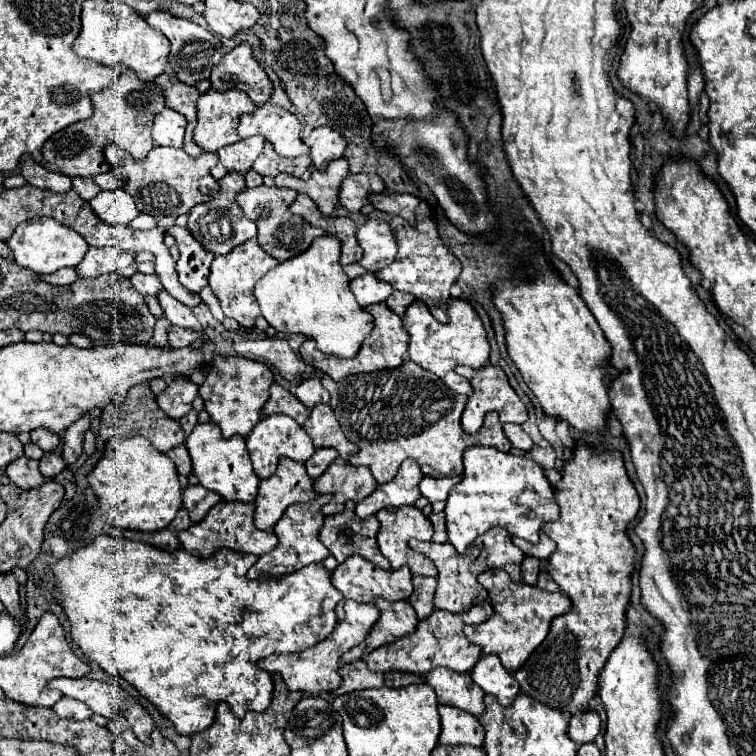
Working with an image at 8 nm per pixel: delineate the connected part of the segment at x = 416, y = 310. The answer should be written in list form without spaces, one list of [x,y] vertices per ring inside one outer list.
[[[415,300],[407,312],[403,314],[403,330],[409,334],[407,354],[421,368],[431,370],[439,378],[443,378],[449,370],[463,364],[469,368],[483,368],[489,360],[489,342],[481,318],[473,310],[473,306],[465,300],[449,300],[447,302],[449,324],[439,324],[427,310],[427,306]]]

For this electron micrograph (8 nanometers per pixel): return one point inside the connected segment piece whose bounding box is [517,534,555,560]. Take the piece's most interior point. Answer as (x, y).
(542, 550)

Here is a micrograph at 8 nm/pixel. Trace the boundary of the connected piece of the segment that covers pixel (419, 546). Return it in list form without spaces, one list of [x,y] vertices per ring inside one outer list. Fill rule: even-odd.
[[[411,540],[409,546],[423,556],[431,558],[439,570],[439,584],[435,592],[435,608],[449,610],[449,612],[463,612],[465,608],[471,608],[475,604],[475,598],[479,598],[479,582],[477,576],[487,570],[487,562],[483,562],[483,556],[479,552],[479,544],[471,544],[465,554],[459,554],[449,542],[437,544],[437,542],[419,542]]]

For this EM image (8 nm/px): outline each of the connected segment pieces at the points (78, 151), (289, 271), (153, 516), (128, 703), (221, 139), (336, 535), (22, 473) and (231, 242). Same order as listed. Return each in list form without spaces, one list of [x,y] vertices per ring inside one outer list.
[[[121,72],[115,82],[103,92],[91,94],[93,102],[93,118],[75,122],[57,134],[53,134],[43,144],[43,166],[51,172],[61,172],[65,176],[97,176],[109,170],[109,162],[103,156],[107,144],[115,142],[119,148],[127,150],[133,158],[143,160],[153,148],[151,140],[151,124],[153,116],[165,108],[165,100],[161,90],[151,82],[149,90],[145,90],[145,82],[135,76],[135,72]]]
[[[319,236],[295,258],[277,264],[255,284],[255,298],[263,318],[277,332],[303,334],[317,342],[323,354],[355,356],[363,340],[373,330],[373,318],[365,312],[349,290],[349,276],[339,264],[341,242],[335,236]]]
[[[143,436],[111,438],[105,454],[89,472],[87,482],[97,496],[107,522],[123,530],[163,530],[181,508],[181,486],[175,464]]]
[[[53,678],[49,684],[49,688],[59,690],[63,696],[71,696],[79,702],[85,702],[95,714],[101,714],[105,718],[113,718],[113,714],[121,714],[127,718],[127,722],[131,724],[135,736],[143,742],[143,744],[151,744],[151,732],[153,732],[153,718],[147,714],[147,710],[127,692],[121,690],[121,686],[117,684],[109,684],[103,680],[93,680],[93,678]]]
[[[213,88],[207,90],[205,94],[201,94],[197,102],[197,128],[193,132],[195,144],[205,152],[217,152],[223,146],[237,142],[239,140],[237,120],[243,112],[251,112],[251,110],[255,110],[255,104],[251,102],[251,98],[247,98],[247,94],[243,94],[243,90],[237,88],[227,92],[215,92]]]
[[[355,502],[345,504],[343,514],[325,516],[325,524],[321,528],[321,542],[329,548],[337,562],[343,562],[347,556],[359,554],[375,566],[389,570],[389,562],[383,558],[377,546],[377,530],[379,522],[375,516],[361,520],[355,516]]]
[[[21,456],[19,460],[11,462],[11,466],[7,466],[7,476],[9,480],[19,486],[21,490],[33,490],[33,488],[39,488],[45,478],[39,474],[37,470],[37,460],[29,460],[25,456]]]
[[[229,192],[229,194],[221,194],[217,198],[213,198],[207,204],[195,206],[189,212],[189,230],[197,238],[197,242],[203,244],[205,250],[209,250],[213,254],[227,254],[231,248],[253,238],[257,232],[257,226],[251,220],[243,218],[243,214],[239,214],[239,206],[235,202],[235,192]]]

